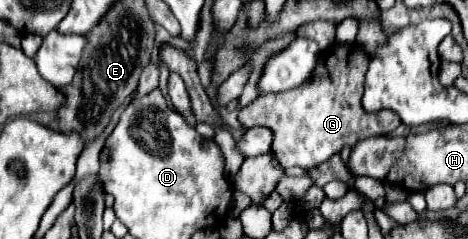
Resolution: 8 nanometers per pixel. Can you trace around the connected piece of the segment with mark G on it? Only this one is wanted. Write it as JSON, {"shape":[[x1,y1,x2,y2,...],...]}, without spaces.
{"shape":[[334,43,330,49,320,53,312,75,306,79,306,83,302,83,302,87,260,95,240,111,238,119,244,127,258,125,272,131,276,137,272,141,272,149,284,169,318,167,332,155,340,153,342,147,354,147,362,139,386,135,402,123,390,109,368,113,362,107,368,63,370,57,358,43]]}

